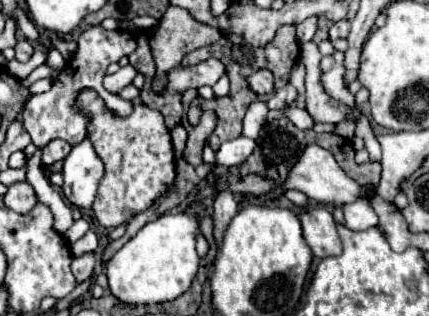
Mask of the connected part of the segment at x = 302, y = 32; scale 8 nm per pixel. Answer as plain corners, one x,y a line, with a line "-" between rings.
309,17
297,25
297,39
301,39
301,43
313,39
313,35
317,31
317,21
319,21
319,17

